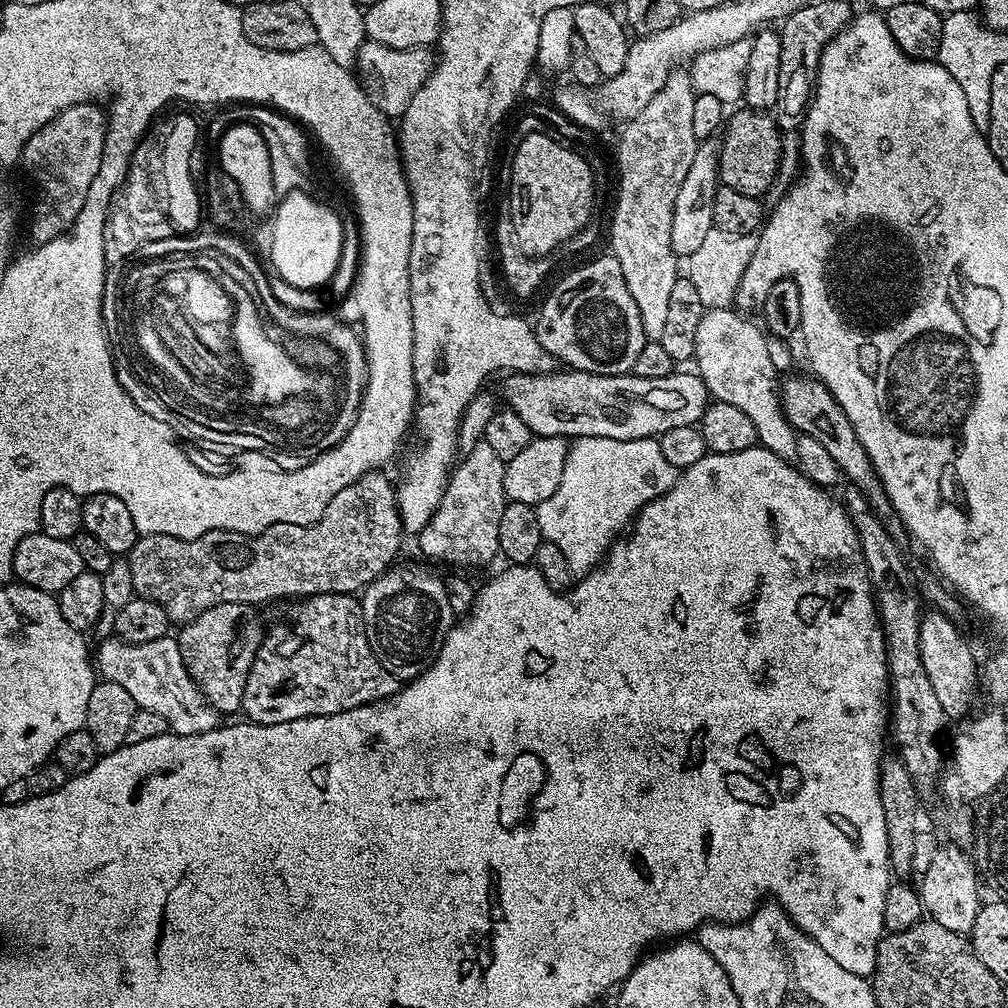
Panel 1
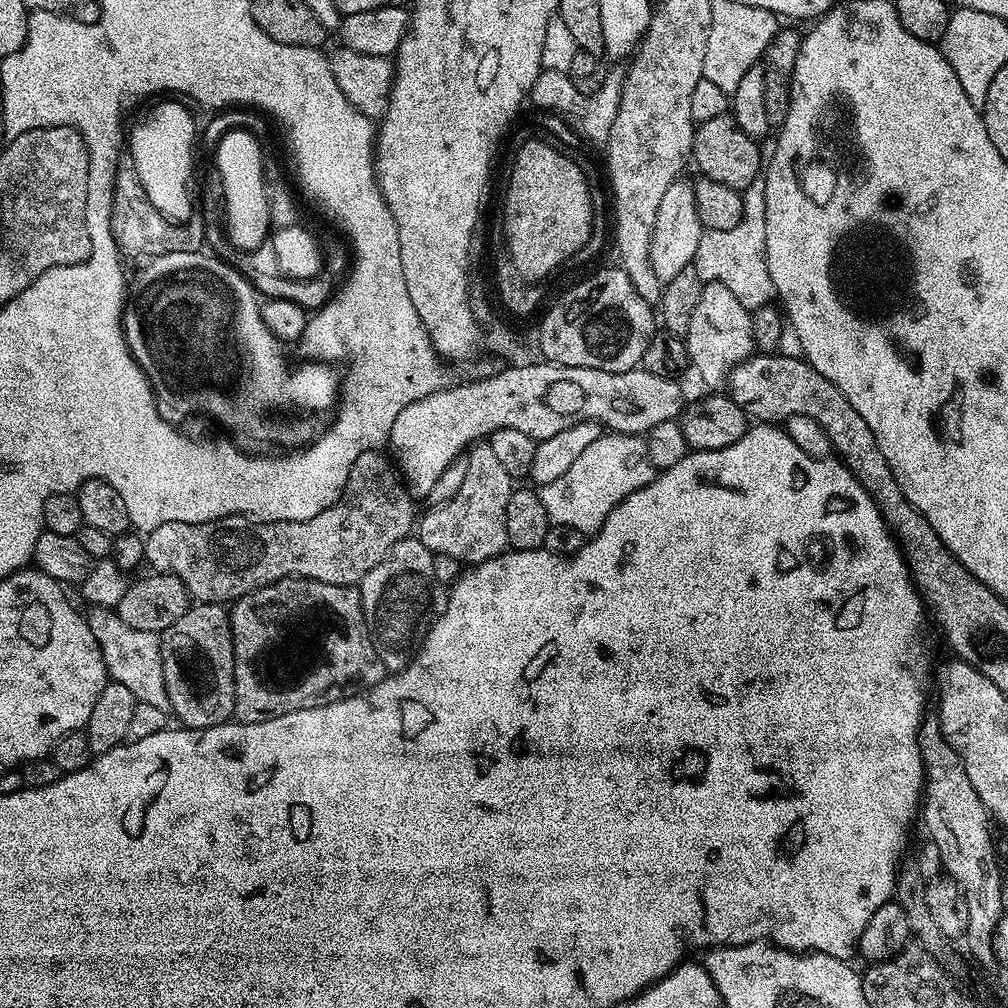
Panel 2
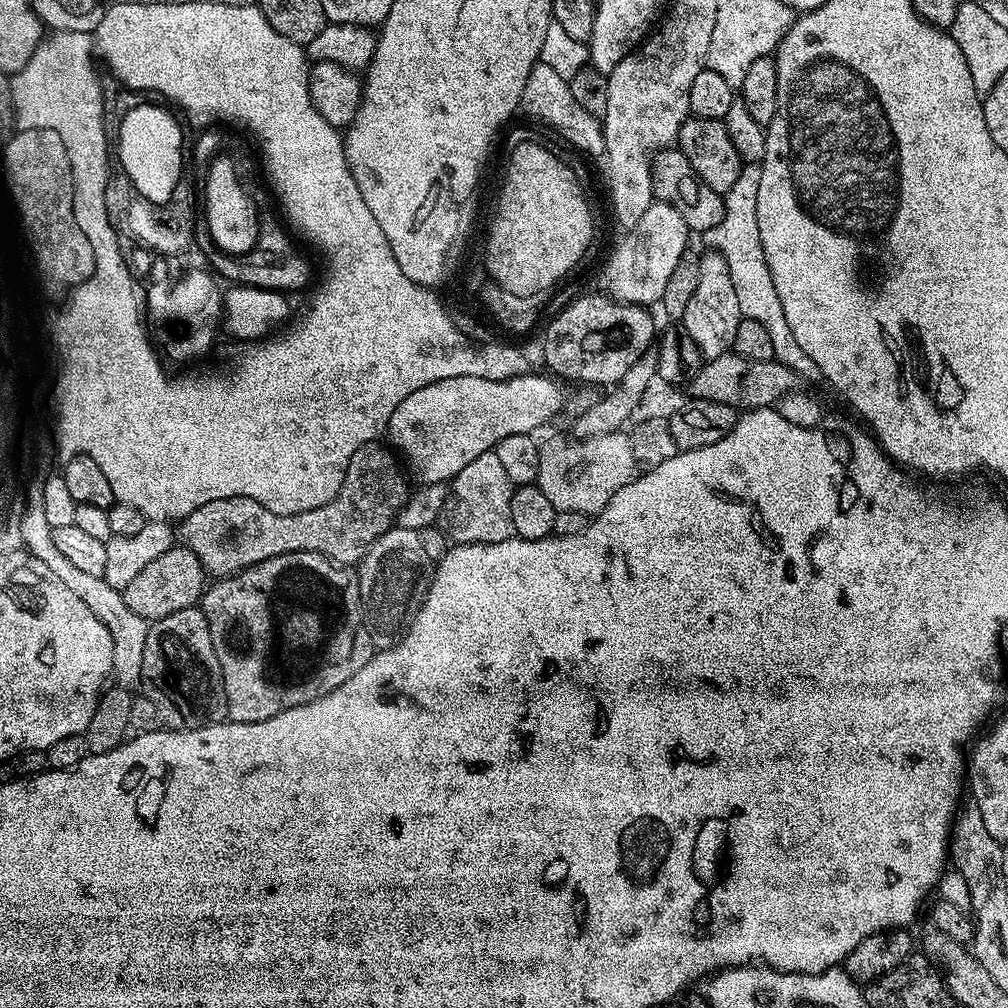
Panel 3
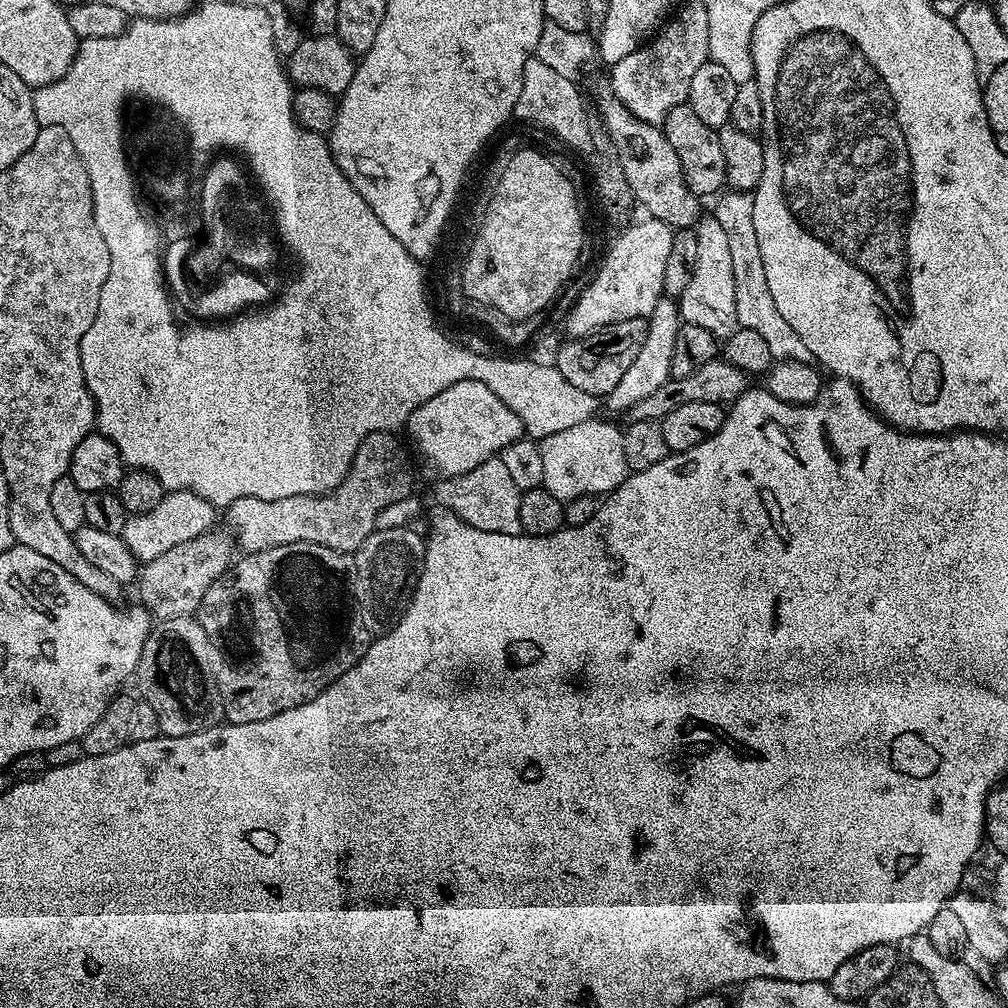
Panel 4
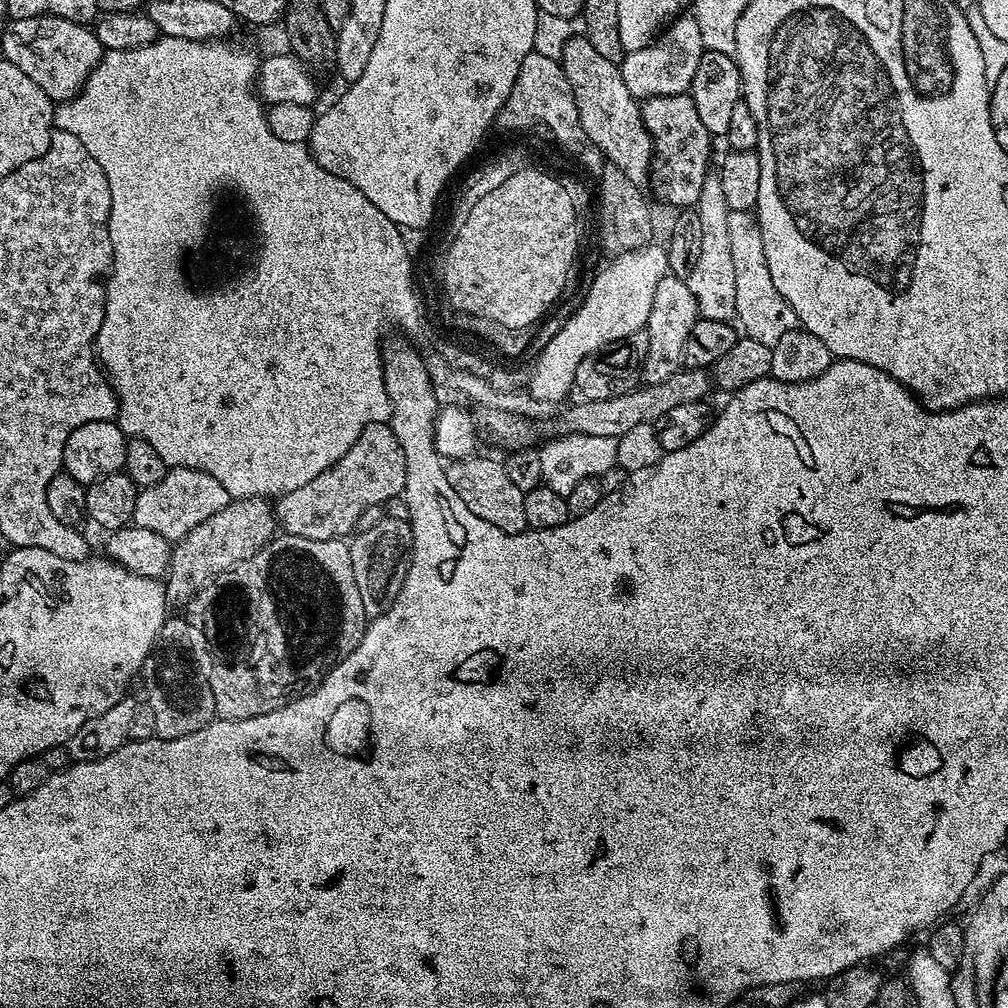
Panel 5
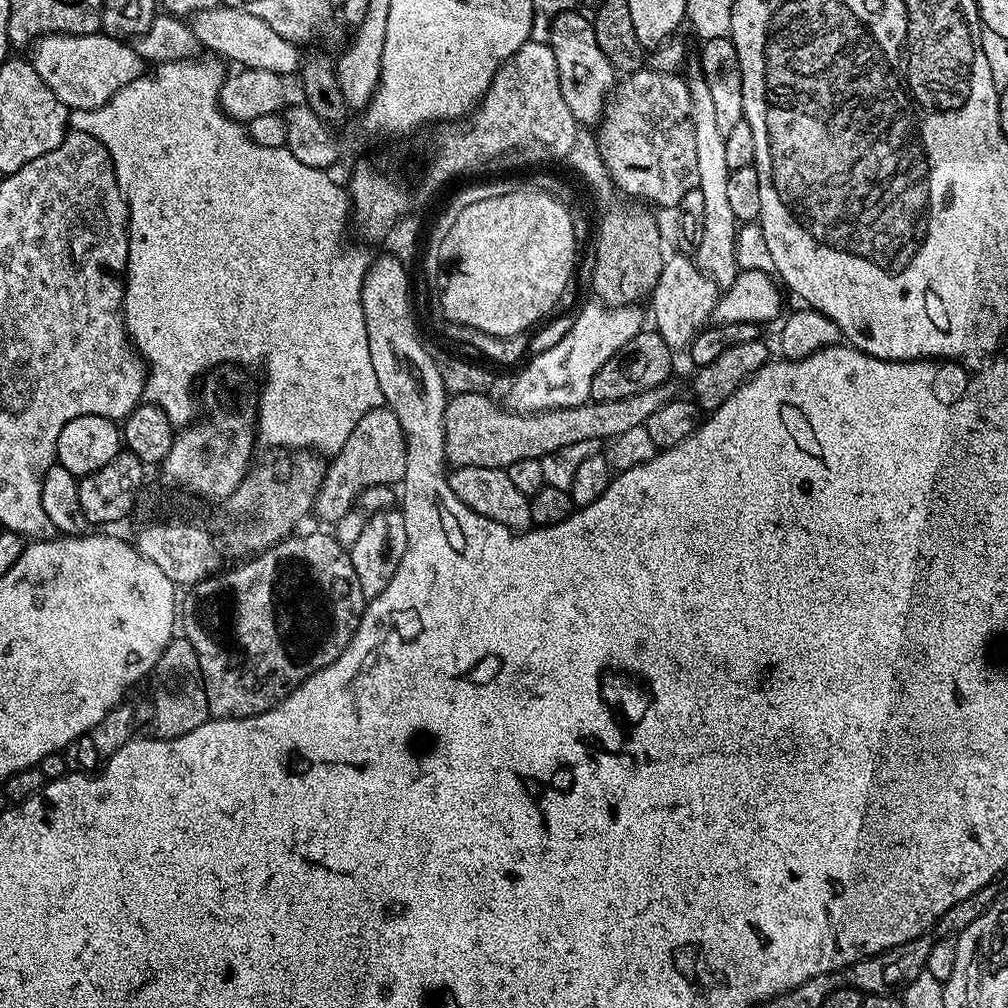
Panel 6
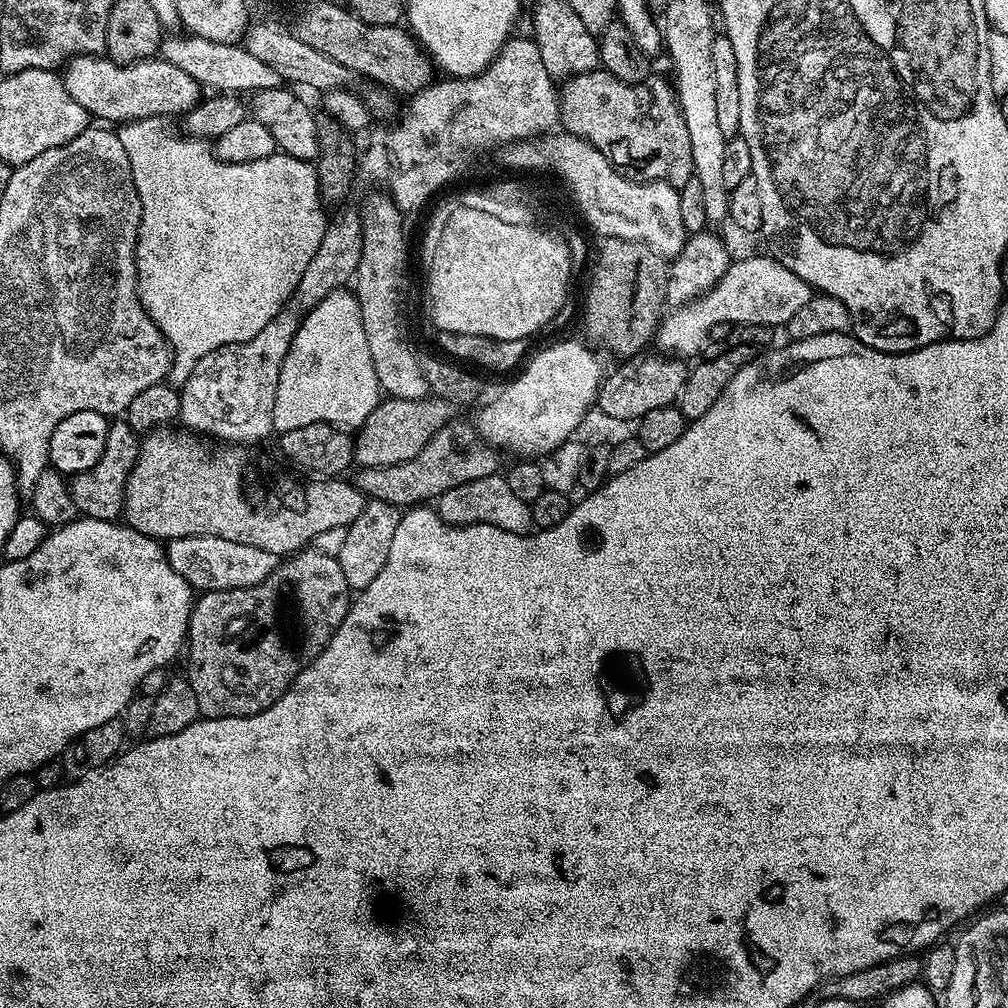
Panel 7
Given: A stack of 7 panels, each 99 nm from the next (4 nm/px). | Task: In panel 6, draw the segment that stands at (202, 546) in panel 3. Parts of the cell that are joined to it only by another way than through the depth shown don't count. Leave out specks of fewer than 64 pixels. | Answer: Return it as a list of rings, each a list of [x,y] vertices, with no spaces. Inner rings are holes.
[[[381,406],[362,414],[358,426],[350,430],[350,438],[346,438],[346,446],[338,450],[327,461],[322,478],[322,486],[316,494],[314,516],[325,520],[328,526],[335,525],[342,514],[353,511],[359,501],[362,490],[370,490],[370,486],[383,484],[399,485],[404,479],[406,470],[406,442],[404,431],[398,418],[387,406]]]

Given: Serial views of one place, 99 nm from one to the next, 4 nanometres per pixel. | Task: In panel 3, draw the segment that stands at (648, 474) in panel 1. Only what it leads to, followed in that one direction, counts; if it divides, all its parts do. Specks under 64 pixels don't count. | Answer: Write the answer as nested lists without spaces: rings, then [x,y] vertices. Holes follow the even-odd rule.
[[[628,432],[602,434],[589,440],[573,439],[572,444],[544,444],[540,449],[540,469],[536,483],[542,494],[550,498],[557,512],[577,512],[589,518],[622,490],[635,476],[638,466],[634,462],[634,450],[630,447]]]

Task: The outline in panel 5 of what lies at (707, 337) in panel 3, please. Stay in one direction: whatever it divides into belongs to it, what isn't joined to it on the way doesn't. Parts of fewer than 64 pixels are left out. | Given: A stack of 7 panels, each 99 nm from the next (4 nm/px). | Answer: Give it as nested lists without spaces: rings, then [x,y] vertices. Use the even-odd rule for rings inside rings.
[[[709,174],[702,182],[702,194],[694,205],[698,222],[702,222],[702,246],[698,253],[698,263],[686,277],[690,294],[698,302],[698,310],[705,320],[731,321],[736,315],[734,306],[734,261],[730,250],[730,233],[728,226],[728,207],[722,190],[719,175]]]

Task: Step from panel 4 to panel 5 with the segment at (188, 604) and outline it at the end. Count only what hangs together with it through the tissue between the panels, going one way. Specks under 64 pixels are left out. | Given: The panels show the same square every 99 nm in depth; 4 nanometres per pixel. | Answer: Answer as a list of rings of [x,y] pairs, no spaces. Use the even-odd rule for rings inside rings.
[[[251,496],[245,500],[229,499],[228,504],[222,506],[222,510],[218,510],[218,514],[210,514],[206,522],[198,522],[198,526],[194,526],[190,534],[175,541],[166,573],[166,595],[169,601],[176,603],[177,600],[178,603],[184,604],[191,596],[192,599],[199,597],[202,589],[211,580],[216,579],[222,572],[229,572],[234,566],[238,566],[238,562],[246,562],[246,558],[258,554],[258,550],[265,548],[277,532],[278,521],[273,505],[265,497]]]

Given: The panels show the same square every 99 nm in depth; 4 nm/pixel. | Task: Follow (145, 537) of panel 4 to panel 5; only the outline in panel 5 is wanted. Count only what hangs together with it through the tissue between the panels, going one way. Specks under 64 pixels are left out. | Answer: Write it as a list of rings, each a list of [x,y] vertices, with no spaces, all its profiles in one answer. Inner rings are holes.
[[[169,467],[162,482],[137,491],[132,524],[137,528],[152,530],[154,534],[162,534],[162,538],[175,542],[190,534],[198,522],[206,522],[210,514],[218,514],[218,510],[222,510],[229,499],[226,490],[222,490],[220,483],[210,474],[199,472],[197,468]]]

